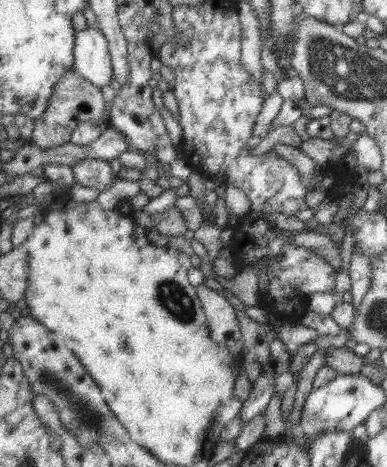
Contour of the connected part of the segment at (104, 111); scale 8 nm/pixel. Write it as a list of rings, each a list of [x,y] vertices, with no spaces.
[[[69,68],[64,76],[57,80],[52,91],[49,105],[43,117],[34,121],[34,129],[30,143],[37,144],[41,149],[49,149],[70,141],[76,125],[84,121],[97,122],[105,127],[109,121],[109,106],[103,99],[101,89],[89,83],[84,77]]]

